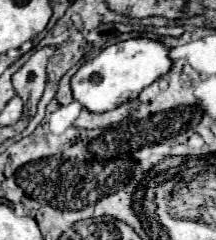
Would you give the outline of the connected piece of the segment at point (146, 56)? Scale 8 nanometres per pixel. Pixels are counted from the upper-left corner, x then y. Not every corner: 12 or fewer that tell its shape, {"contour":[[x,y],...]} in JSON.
{"contour":[[119,41],[79,67],[73,97],[105,113],[173,61],[161,41]]}

